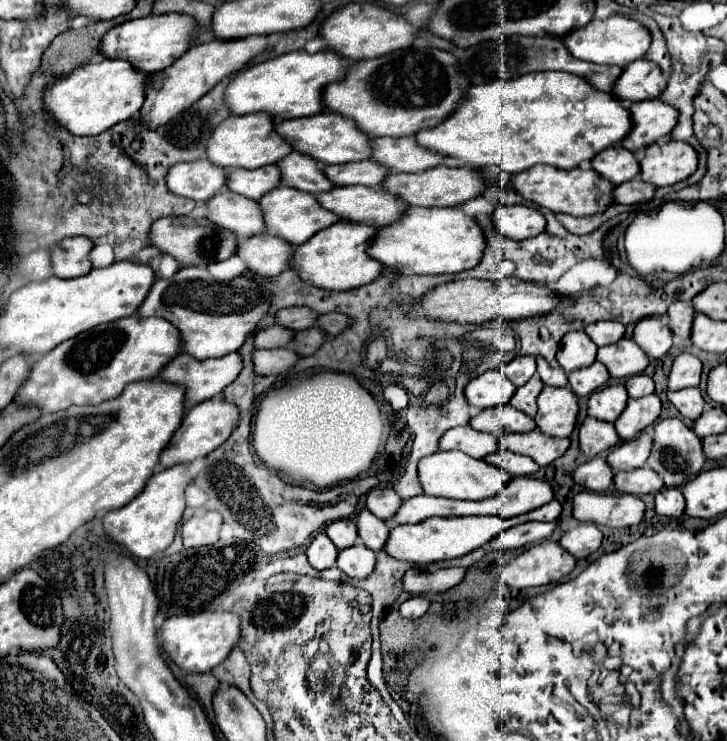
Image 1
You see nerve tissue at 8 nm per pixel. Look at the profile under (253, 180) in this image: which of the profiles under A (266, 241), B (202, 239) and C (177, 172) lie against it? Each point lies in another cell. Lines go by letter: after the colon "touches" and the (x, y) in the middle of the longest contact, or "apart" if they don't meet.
A: apart
B: apart
C: touches (225, 178)

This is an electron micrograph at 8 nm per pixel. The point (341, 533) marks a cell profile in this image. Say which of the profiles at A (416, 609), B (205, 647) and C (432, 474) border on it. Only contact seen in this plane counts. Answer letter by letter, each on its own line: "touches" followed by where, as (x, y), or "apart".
A: apart
B: apart
C: apart

